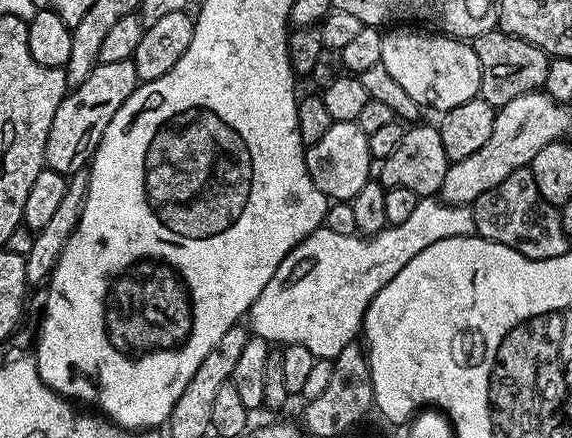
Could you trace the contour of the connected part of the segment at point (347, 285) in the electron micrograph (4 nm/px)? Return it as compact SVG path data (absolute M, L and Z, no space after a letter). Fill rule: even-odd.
M438 197L419 198L416 209L412 212L412 217L408 217L408 221L404 221L395 227L387 225L380 233L376 233L370 238L359 237L358 235L343 237L340 233L332 233L332 229L328 229L325 225L320 226L311 235L304 237L304 241L300 241L300 245L293 247L284 257L284 261L280 261L280 269L276 269L276 273L272 273L272 281L268 281L268 285L264 285L260 297L256 297L256 301L250 307L248 312L248 320L250 319L250 323L248 322L249 330L265 339L271 345L285 345L288 343L304 345L304 349L308 349L308 353L312 353L315 359L333 361L340 353L340 349L344 349L349 343L353 343L359 338L366 310L376 297L376 293L380 293L380 289L384 289L384 285L388 285L388 281L392 281L392 277L396 277L396 273L400 273L400 269L404 269L404 265L408 265L408 261L412 261L412 257L416 257L416 253L424 253L424 249L428 249L428 245L436 245L436 241L441 239L464 237L465 235L473 234L475 234L473 206L461 203L443 203L441 198Z

